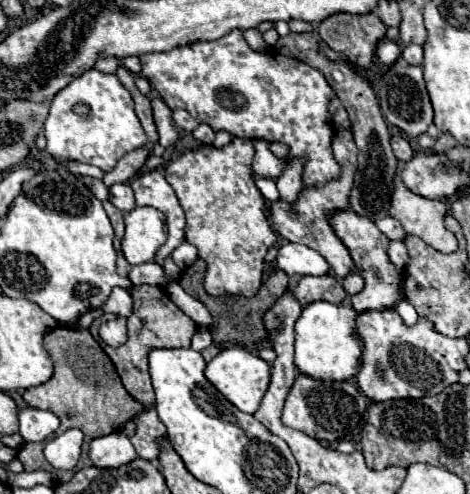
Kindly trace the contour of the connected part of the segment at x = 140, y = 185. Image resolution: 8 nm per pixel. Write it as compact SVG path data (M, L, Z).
M157 170L145 172L143 176L131 178L131 188L135 194L137 206L153 206L161 210L167 218L167 242L157 250L155 262L163 266L163 260L171 256L171 252L185 240L185 214L179 206L175 192L171 190L165 176Z

